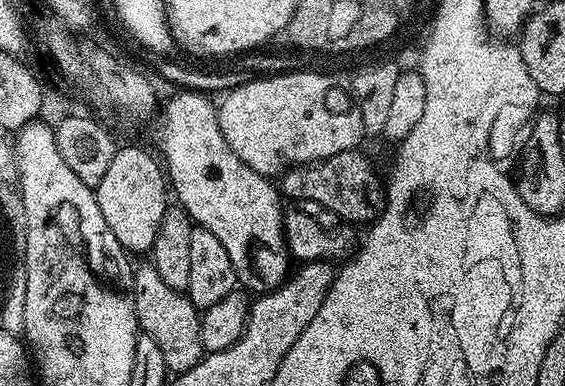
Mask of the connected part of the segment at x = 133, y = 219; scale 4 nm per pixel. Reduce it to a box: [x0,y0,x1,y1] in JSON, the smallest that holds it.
[95,146,167,253]

